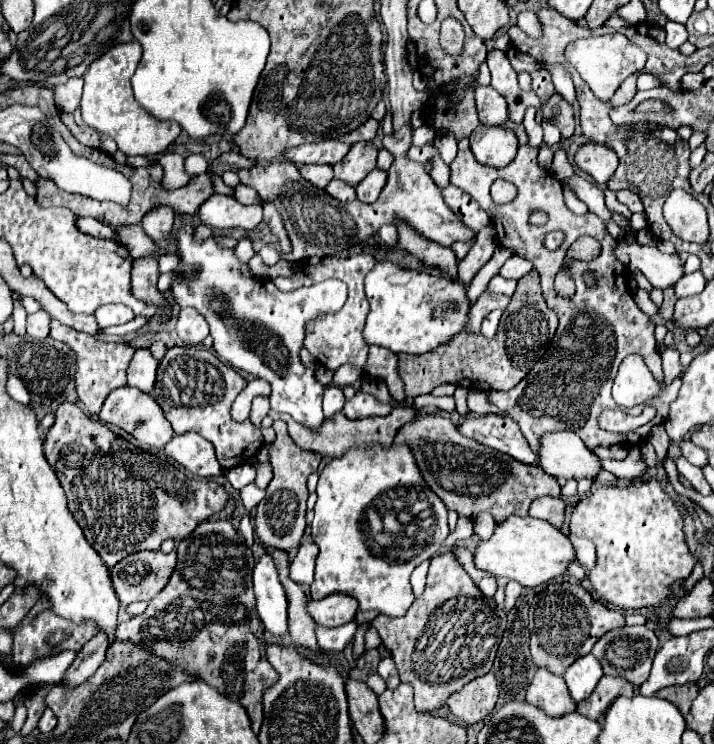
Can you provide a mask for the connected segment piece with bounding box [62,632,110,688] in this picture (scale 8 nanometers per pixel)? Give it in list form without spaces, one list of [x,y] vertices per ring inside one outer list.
[[[104,632],[98,633],[80,652],[78,658],[72,662],[72,666],[68,668],[66,676],[64,676],[64,684],[68,684],[70,688],[74,688],[76,684],[82,684],[84,680],[88,680],[96,668],[104,662],[106,658],[106,650],[110,646],[110,640]]]

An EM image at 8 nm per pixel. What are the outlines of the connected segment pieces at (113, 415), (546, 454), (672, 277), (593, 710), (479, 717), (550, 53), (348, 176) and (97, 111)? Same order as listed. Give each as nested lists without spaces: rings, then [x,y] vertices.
[[[122,386],[122,388],[116,388],[108,394],[98,418],[106,424],[114,424],[118,428],[122,428],[124,432],[128,432],[130,436],[134,436],[136,440],[144,442],[144,444],[150,444],[154,448],[164,448],[168,444],[168,440],[174,436],[172,432],[172,426],[168,424],[168,420],[164,418],[164,412],[162,408],[156,404],[156,400],[152,400],[150,394],[146,392],[140,392],[138,388],[132,388],[132,386]]]
[[[552,432],[548,436],[540,436],[536,452],[544,472],[556,478],[596,478],[602,468],[600,460],[574,432]]]
[[[620,240],[616,246],[616,258],[630,272],[642,272],[650,284],[658,288],[674,286],[684,274],[678,254],[662,254],[656,246],[642,246],[636,240]]]
[[[602,676],[598,682],[598,688],[592,692],[590,698],[582,700],[580,706],[576,708],[576,712],[580,710],[582,716],[596,720],[602,724],[606,710],[610,708],[610,704],[618,698],[618,696],[626,696],[632,698],[634,696],[634,686],[624,680],[624,678],[614,678],[614,676]]]
[[[488,672],[486,676],[468,682],[462,690],[452,694],[446,700],[446,704],[450,712],[464,724],[478,724],[494,710],[496,700],[498,700],[498,682],[494,674]]]
[[[542,8],[536,12],[538,22],[542,24],[542,36],[540,38],[530,38],[526,32],[522,32],[518,26],[508,28],[508,36],[512,40],[512,46],[522,52],[530,54],[536,62],[542,64],[554,64],[564,60],[564,48],[572,40],[578,38],[588,38],[592,36],[592,30],[580,28],[576,22],[560,16],[558,12],[550,8]]]
[[[372,142],[354,144],[348,156],[340,160],[340,164],[334,164],[334,178],[358,186],[376,168],[376,156],[378,148]]]
[[[132,40],[126,44],[112,46],[104,56],[94,60],[84,74],[84,94],[80,110],[84,124],[110,136],[126,156],[158,156],[162,154],[180,134],[180,126],[170,120],[156,120],[150,112],[136,104],[130,78],[140,62],[142,46]]]

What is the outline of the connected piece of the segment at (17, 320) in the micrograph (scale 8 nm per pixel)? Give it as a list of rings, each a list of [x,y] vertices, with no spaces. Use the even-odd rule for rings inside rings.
[[[14,305],[12,318],[14,321],[14,333],[24,336],[26,334],[27,313],[21,305]]]

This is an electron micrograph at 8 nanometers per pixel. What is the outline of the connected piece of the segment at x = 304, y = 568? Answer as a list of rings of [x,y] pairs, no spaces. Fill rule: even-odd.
[[[314,542],[300,544],[296,558],[290,564],[290,578],[296,584],[312,584],[314,580],[314,564],[318,556],[318,546]]]

